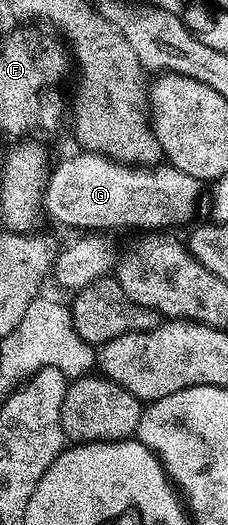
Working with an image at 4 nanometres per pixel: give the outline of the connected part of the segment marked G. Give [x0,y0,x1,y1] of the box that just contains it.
[41,153,200,233]

